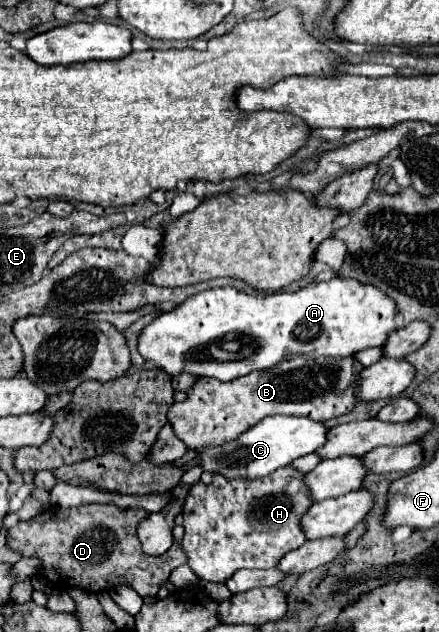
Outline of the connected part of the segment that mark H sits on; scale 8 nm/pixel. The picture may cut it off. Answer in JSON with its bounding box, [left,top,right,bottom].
[182,466,314,582]

